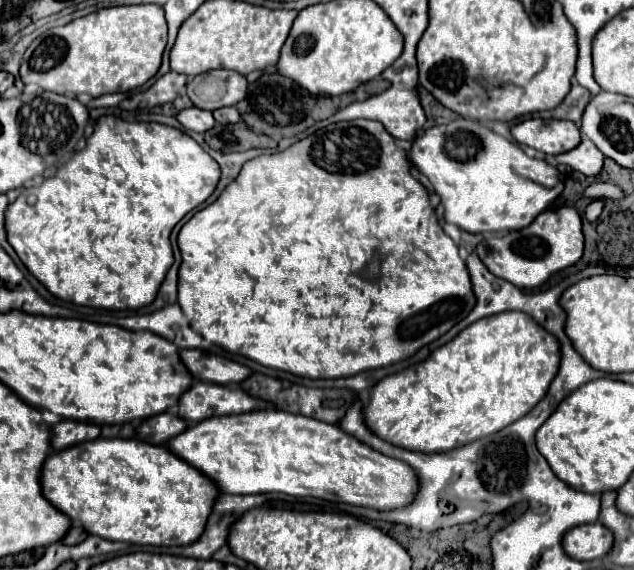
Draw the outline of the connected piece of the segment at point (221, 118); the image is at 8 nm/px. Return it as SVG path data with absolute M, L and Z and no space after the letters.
M228 106L228 108L220 108L220 110L214 110L214 120L218 124L234 124L240 120L240 114L234 106Z

